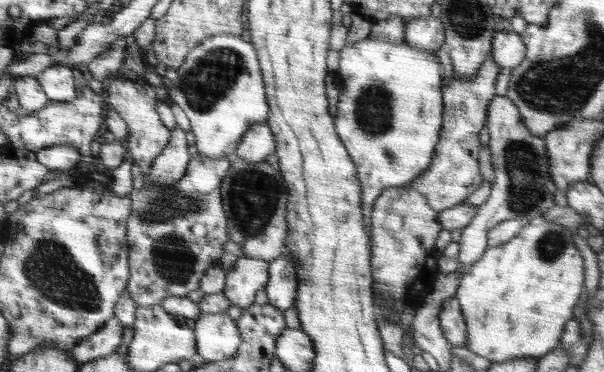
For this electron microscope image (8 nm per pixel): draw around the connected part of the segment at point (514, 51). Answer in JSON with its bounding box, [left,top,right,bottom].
[490,31,525,68]

